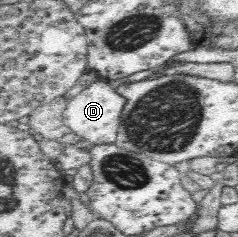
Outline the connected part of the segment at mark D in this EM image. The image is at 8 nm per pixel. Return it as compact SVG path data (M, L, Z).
M100 79L91 84L77 96L69 99L62 113L64 124L69 127L73 133L79 135L81 140L87 140L95 146L115 144L121 123L123 107L125 105L123 96L115 91L116 88L107 84L105 79Z

